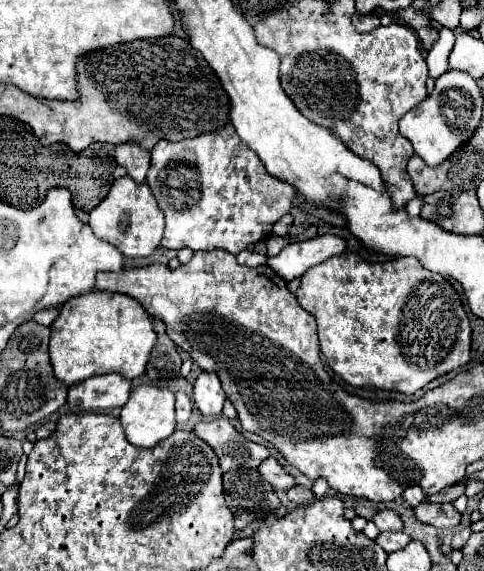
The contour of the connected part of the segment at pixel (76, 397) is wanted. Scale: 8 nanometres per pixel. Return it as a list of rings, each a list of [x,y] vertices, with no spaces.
[[[120,374],[92,376],[74,384],[66,396],[66,408],[72,412],[106,412],[124,406],[130,396],[130,382]]]

